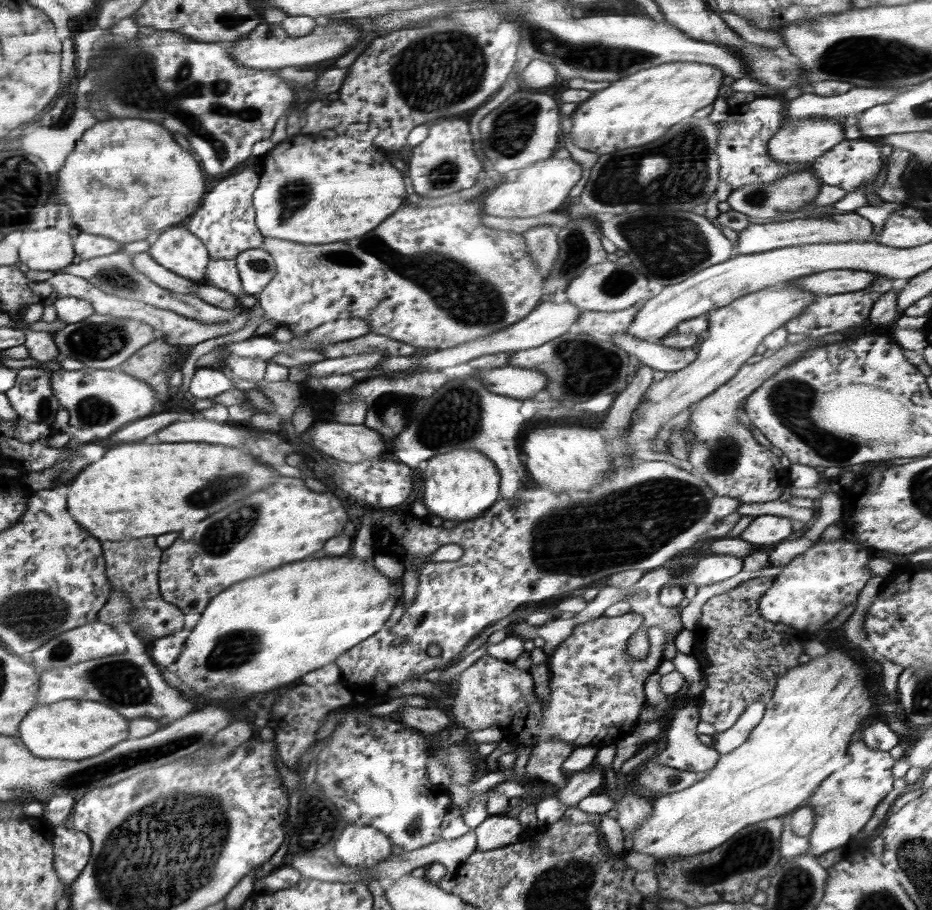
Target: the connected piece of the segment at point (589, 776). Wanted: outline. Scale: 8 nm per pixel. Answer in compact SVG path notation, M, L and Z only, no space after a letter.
M594 765L593 770L578 771L571 773L565 780L564 786L556 791L557 797L566 806L577 806L577 804L591 792L604 783L604 771L601 765Z

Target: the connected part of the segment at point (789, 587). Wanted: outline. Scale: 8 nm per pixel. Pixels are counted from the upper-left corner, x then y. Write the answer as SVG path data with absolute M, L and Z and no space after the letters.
M844 537L834 542L811 542L802 554L782 567L771 589L759 598L762 619L816 633L842 609L857 602L858 594L872 576L866 568L871 560L868 549Z

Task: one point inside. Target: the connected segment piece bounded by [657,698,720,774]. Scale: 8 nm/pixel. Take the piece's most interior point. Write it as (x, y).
(684, 751)

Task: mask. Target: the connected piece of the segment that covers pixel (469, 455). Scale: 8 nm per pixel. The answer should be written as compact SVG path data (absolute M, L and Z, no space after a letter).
M459 448L424 462L424 505L429 514L456 523L476 520L499 501L500 473L492 460L476 449Z

